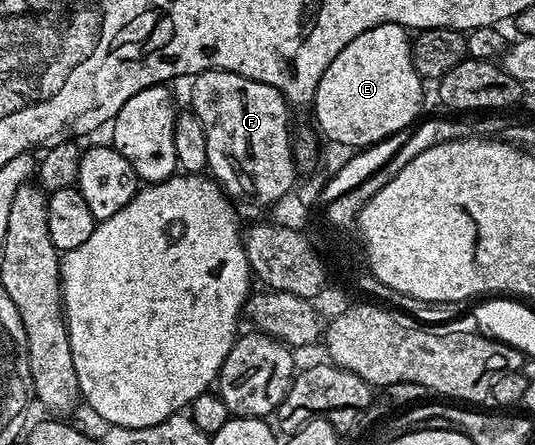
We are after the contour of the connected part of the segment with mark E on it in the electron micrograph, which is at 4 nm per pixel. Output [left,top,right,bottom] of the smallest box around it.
[313,24,425,150]

